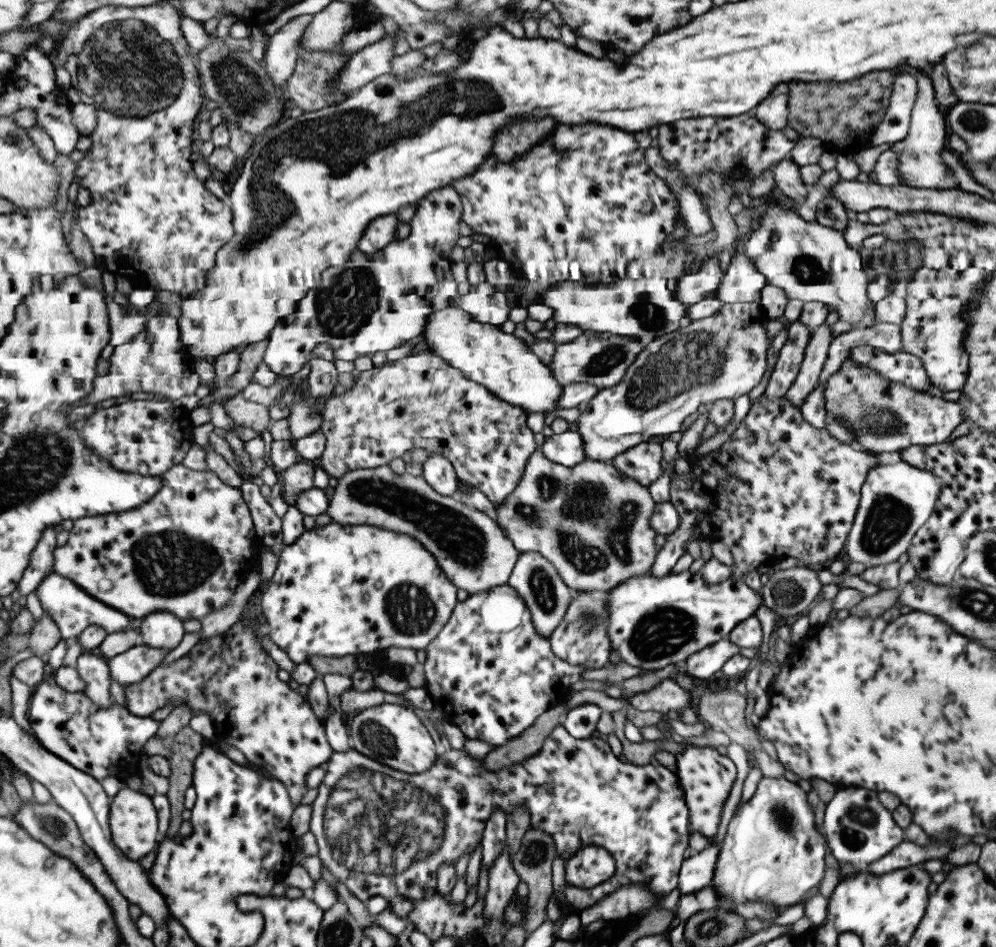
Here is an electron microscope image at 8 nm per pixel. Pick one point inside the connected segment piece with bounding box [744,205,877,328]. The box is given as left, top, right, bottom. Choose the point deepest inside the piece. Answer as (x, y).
(811, 263)

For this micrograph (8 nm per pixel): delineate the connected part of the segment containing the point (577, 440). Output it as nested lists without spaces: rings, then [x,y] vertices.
[[[566,430],[559,434],[551,434],[543,439],[541,454],[550,462],[561,466],[575,466],[587,460],[583,452],[581,434],[575,430]]]

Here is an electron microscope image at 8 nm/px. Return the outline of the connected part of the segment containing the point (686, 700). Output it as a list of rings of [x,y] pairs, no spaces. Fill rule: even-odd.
[[[663,679],[658,682],[658,686],[655,685],[648,691],[631,693],[628,703],[641,712],[655,710],[666,713],[675,710],[678,713],[690,706],[691,695],[671,679]]]

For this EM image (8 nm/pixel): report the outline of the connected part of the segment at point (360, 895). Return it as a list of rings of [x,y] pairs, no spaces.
[[[555,725],[545,737],[540,750],[522,762],[514,762],[508,766],[504,766],[499,770],[486,770],[480,762],[482,758],[471,758],[464,750],[449,749],[443,752],[442,755],[436,755],[433,764],[423,772],[417,774],[407,774],[388,768],[388,766],[379,764],[363,754],[359,754],[356,750],[349,749],[345,752],[332,751],[332,755],[326,760],[323,765],[325,774],[323,780],[317,786],[317,796],[313,800],[310,807],[309,832],[315,837],[317,843],[317,856],[326,870],[337,881],[341,881],[347,890],[358,898],[364,904],[371,896],[382,896],[387,902],[391,902],[397,896],[406,897],[411,900],[427,898],[435,893],[437,870],[442,864],[451,864],[455,866],[455,862],[459,856],[463,854],[471,854],[477,845],[481,846],[481,834],[485,828],[485,822],[489,820],[488,814],[493,814],[493,810],[501,810],[505,816],[509,816],[515,807],[527,806],[527,816],[529,816],[529,827],[535,830],[541,830],[545,834],[551,836],[555,846],[555,854],[561,855],[563,858],[563,866],[565,861],[579,848],[583,846],[599,846],[603,850],[607,850],[609,855],[613,857],[615,864],[615,873],[611,879],[598,886],[588,889],[575,888],[565,884],[563,889],[565,901],[567,905],[568,915],[578,915],[584,908],[589,908],[610,892],[613,892],[619,886],[631,886],[631,884],[643,884],[655,896],[657,900],[661,900],[669,894],[671,890],[676,888],[678,871],[680,863],[683,862],[683,851],[688,848],[687,825],[687,807],[685,806],[685,795],[678,783],[677,775],[673,769],[659,765],[657,762],[650,762],[643,766],[635,766],[633,764],[619,761],[618,757],[611,753],[609,745],[607,745],[604,737],[589,737],[584,739],[573,738],[561,725]]]

